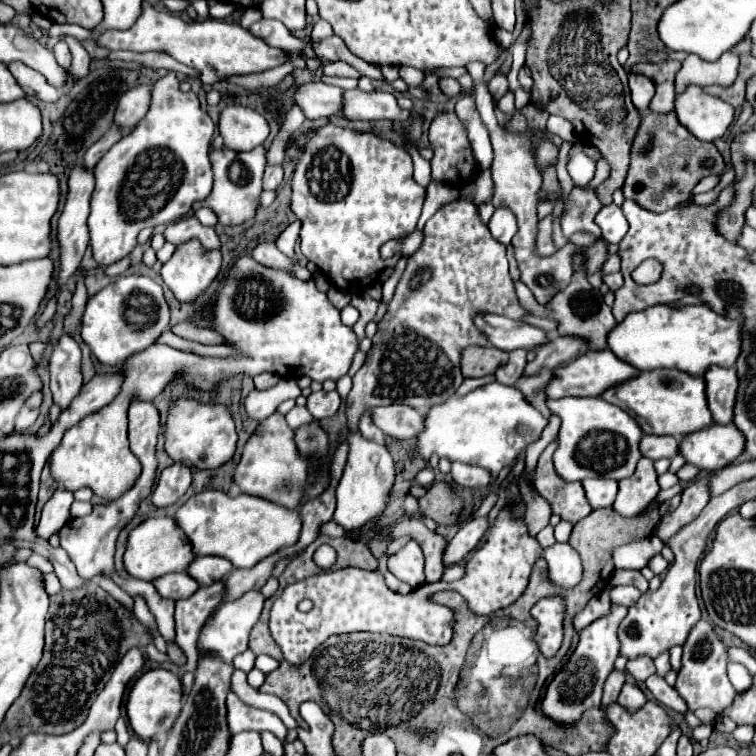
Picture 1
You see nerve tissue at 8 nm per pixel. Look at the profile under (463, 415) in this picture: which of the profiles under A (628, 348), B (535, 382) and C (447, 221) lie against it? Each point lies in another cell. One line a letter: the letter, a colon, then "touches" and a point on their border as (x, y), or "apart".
A: apart
B: touches (530, 402)
C: touches (440, 403)

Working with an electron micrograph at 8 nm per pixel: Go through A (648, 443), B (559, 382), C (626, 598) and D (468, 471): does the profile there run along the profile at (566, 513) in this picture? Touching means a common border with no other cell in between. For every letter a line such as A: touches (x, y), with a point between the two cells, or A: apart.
A: apart
B: apart
C: apart
D: apart

